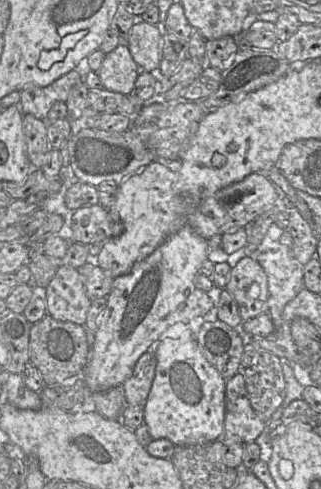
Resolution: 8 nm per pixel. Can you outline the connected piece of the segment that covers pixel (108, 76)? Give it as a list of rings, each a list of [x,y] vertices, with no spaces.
[[[119,45],[110,53],[96,71],[104,89],[129,95],[141,70],[126,45]]]

